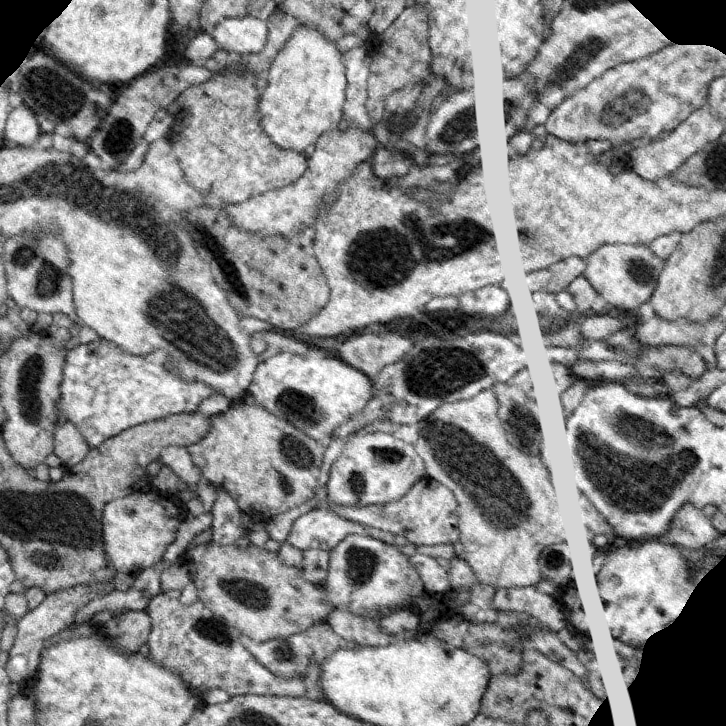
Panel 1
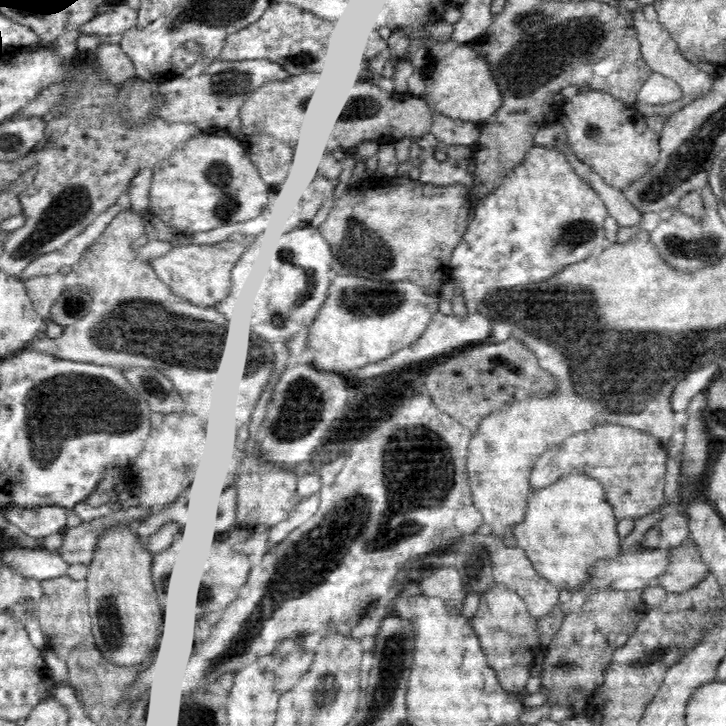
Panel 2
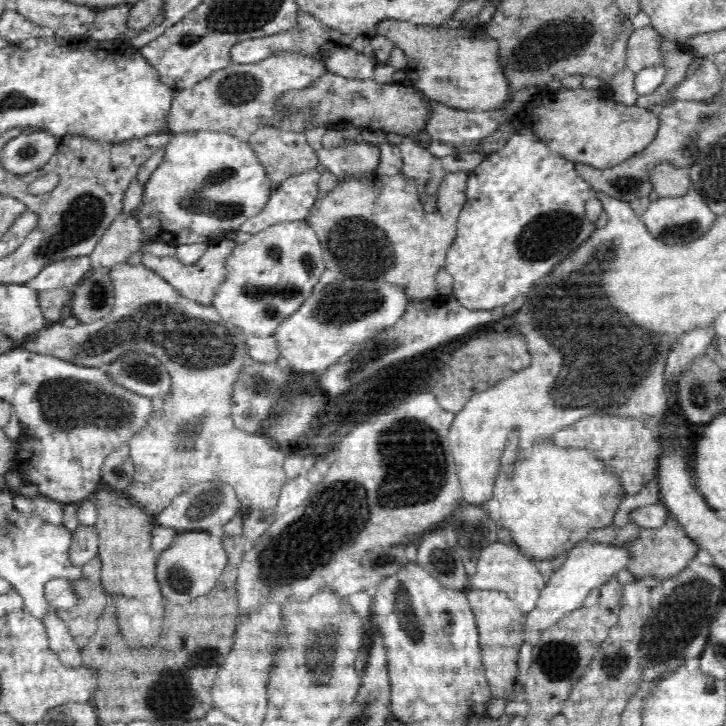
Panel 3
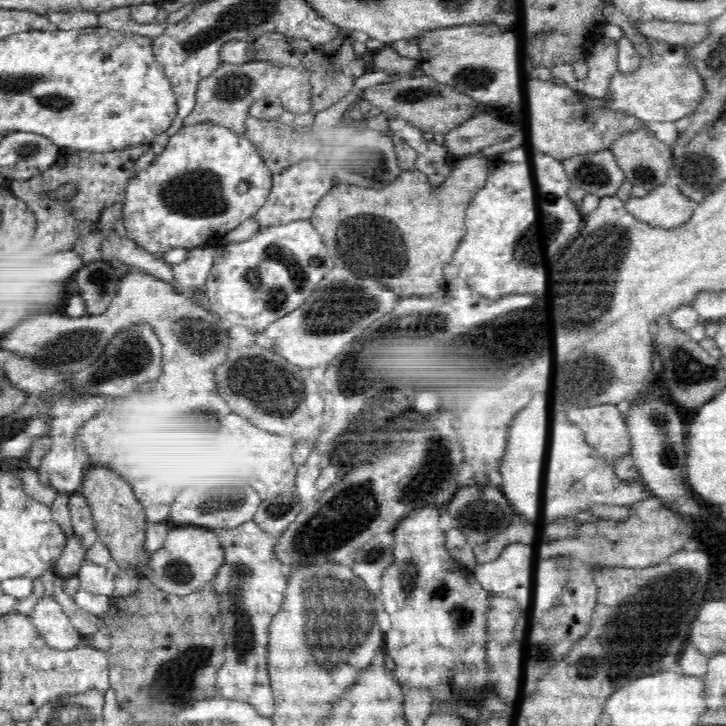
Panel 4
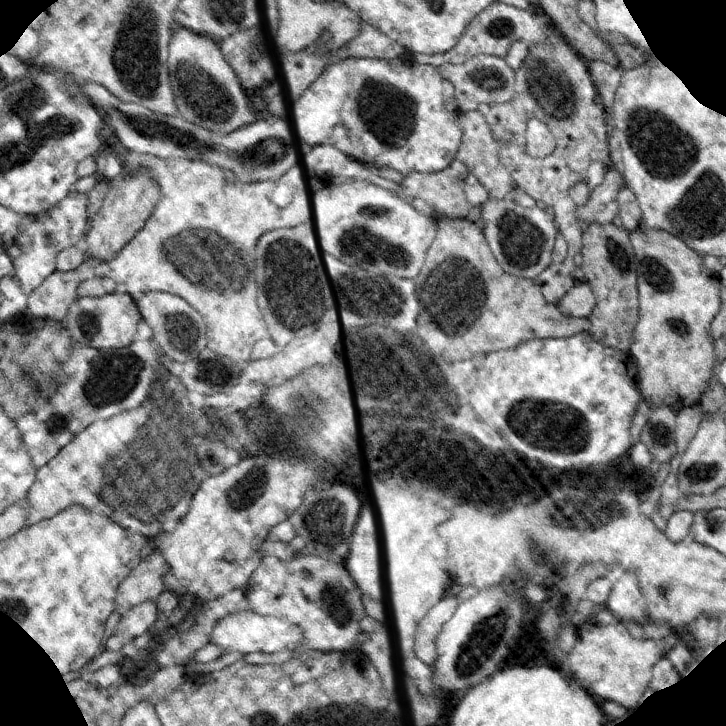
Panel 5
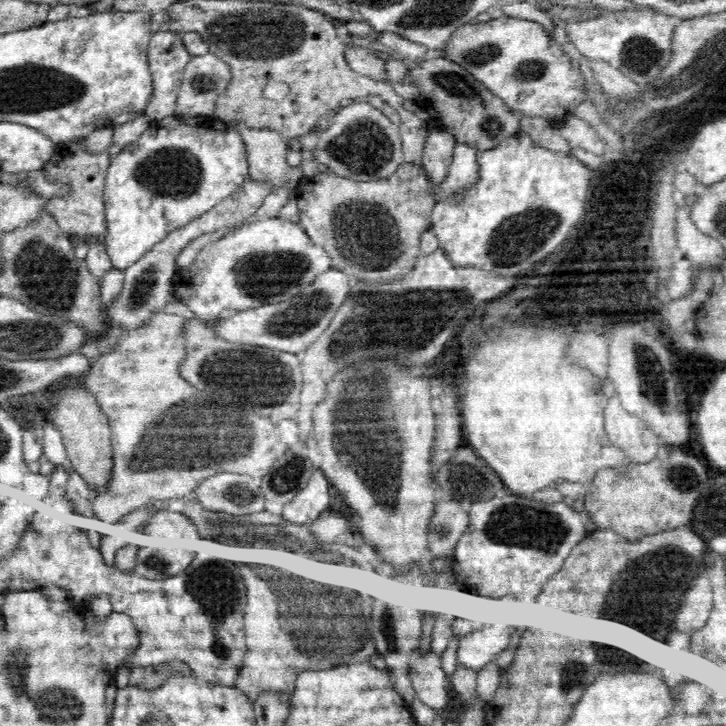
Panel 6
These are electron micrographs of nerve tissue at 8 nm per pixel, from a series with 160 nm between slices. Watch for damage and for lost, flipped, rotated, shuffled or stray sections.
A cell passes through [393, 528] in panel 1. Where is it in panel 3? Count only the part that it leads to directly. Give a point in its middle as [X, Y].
[199, 283]

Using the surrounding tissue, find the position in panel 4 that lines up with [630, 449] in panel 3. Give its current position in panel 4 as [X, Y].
[617, 449]

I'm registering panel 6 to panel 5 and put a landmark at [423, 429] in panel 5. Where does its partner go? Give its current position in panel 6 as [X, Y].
[458, 337]

